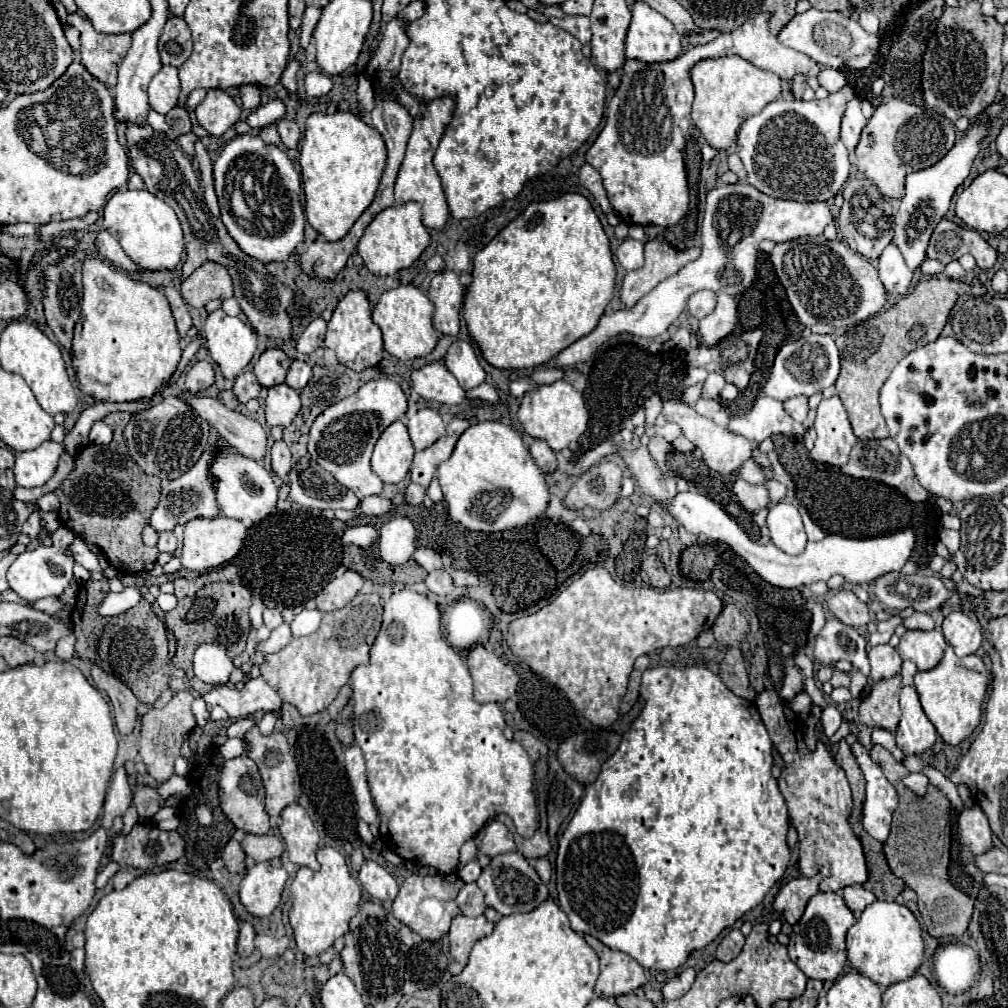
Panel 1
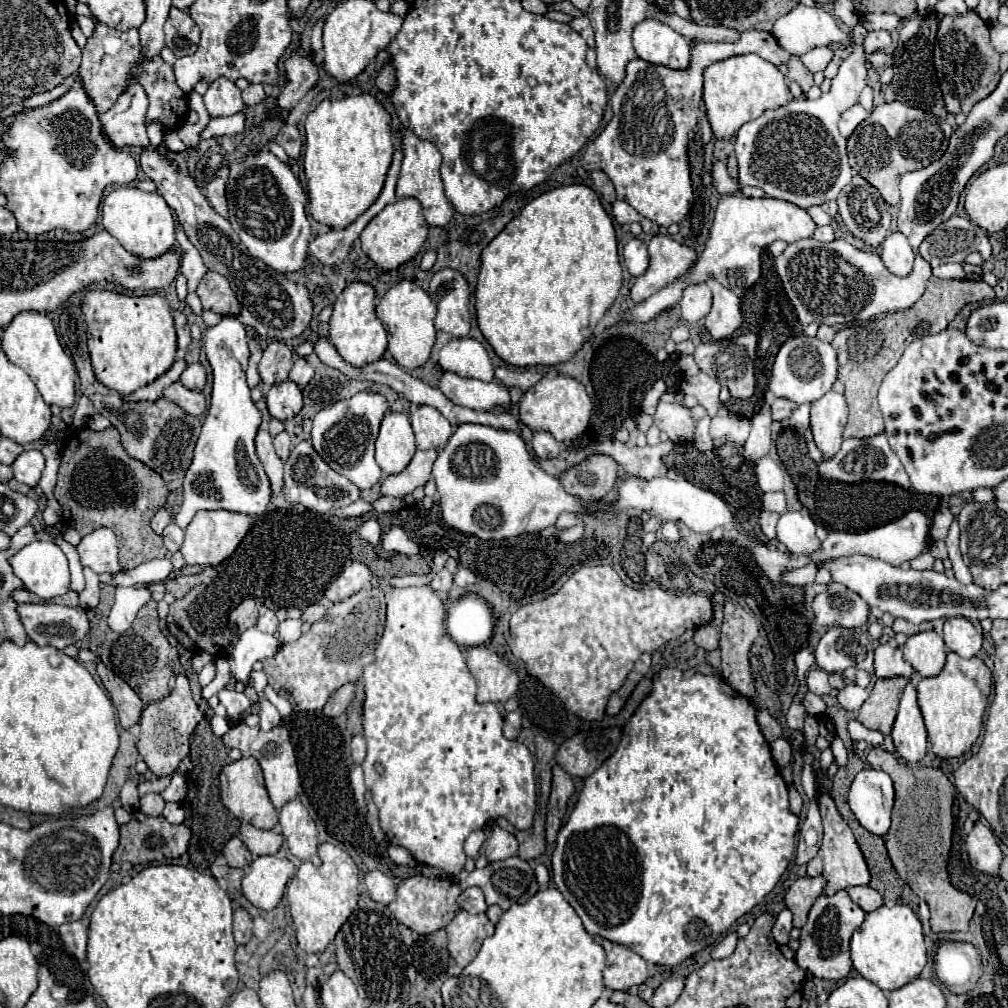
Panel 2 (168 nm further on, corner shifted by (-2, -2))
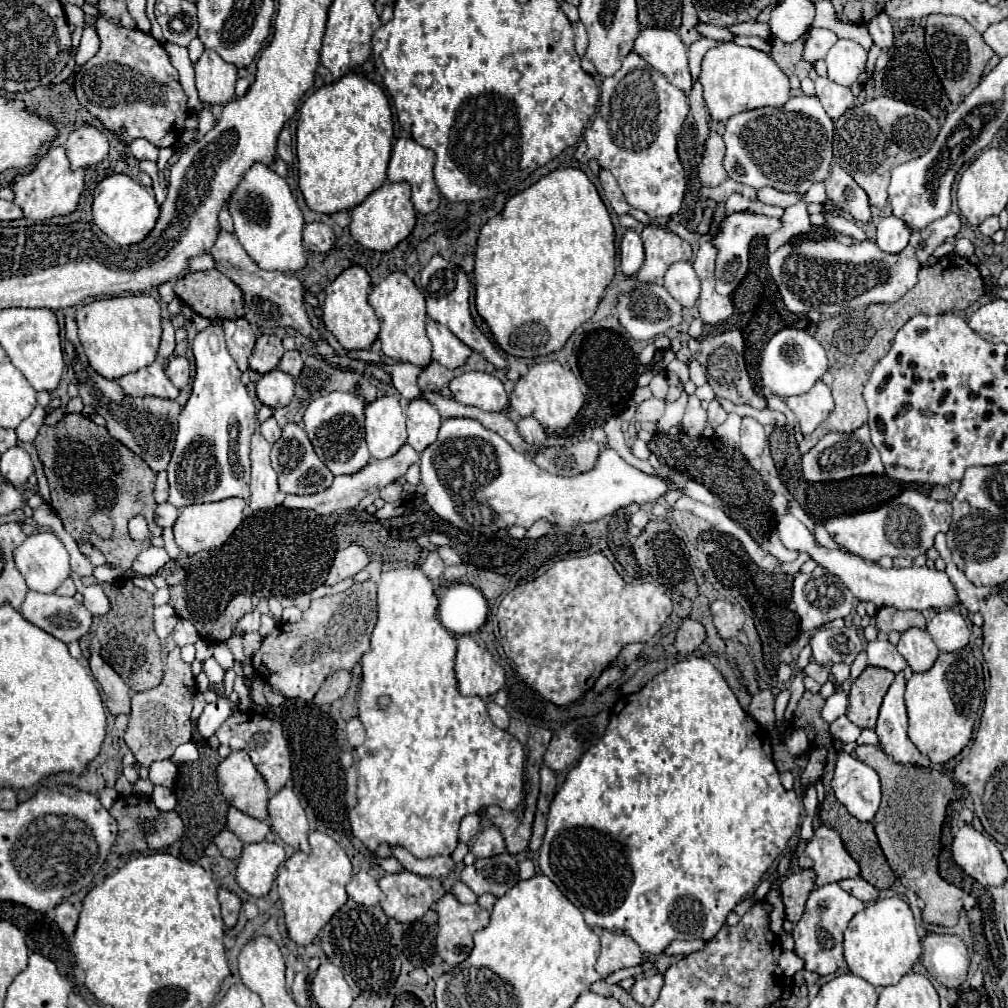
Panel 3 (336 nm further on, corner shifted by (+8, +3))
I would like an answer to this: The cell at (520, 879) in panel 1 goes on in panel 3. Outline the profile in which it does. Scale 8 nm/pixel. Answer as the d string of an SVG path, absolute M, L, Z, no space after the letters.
M507 851L495 857L477 859L473 865L463 867L461 881L477 895L491 893L495 897L503 897L513 885L519 883L517 859Z

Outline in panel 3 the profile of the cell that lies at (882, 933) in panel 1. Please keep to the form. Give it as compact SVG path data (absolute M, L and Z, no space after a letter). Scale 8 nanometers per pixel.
M897 897L867 903L865 909L851 919L843 943L849 971L875 987L899 983L899 979L911 971L917 957L921 955L921 941L915 931L913 913L909 905Z

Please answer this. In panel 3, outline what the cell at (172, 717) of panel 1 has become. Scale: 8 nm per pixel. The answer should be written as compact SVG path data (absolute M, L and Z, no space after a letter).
M173 649L165 661L165 675L161 685L131 697L131 719L125 731L125 743L143 769L149 769L155 761L170 759L179 745L191 739L191 709L195 689L197 687L191 675L191 665L181 661L179 649Z

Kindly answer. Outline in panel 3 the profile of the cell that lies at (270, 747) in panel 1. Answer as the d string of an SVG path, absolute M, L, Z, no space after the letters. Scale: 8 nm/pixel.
M235 711L215 733L221 741L221 745L229 745L233 751L247 751L251 761L255 763L257 771L263 775L263 779L269 785L269 793L277 793L285 787L285 783L291 777L291 755L289 755L289 747L287 747L287 739L283 735L281 723L271 721L267 717L261 717L259 713L243 713L243 711Z

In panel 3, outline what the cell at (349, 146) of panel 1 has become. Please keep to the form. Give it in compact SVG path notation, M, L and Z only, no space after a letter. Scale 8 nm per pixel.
M351 73L309 95L297 121L299 189L307 207L333 215L363 203L387 179L391 143L391 107L379 85Z

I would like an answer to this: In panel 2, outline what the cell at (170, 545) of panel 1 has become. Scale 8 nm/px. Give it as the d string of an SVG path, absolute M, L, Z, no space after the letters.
M171 522L171 524L165 526L165 530L163 530L165 548L167 548L169 552L177 552L177 550L181 548L181 544L183 544L183 536L185 536L185 532L183 532L175 522Z

